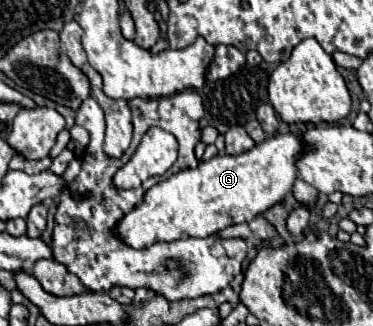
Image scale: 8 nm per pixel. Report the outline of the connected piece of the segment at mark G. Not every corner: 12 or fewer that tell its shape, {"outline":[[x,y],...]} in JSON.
{"outline":[[269,137],[153,185],[113,233],[209,237],[289,195],[301,139]]}

